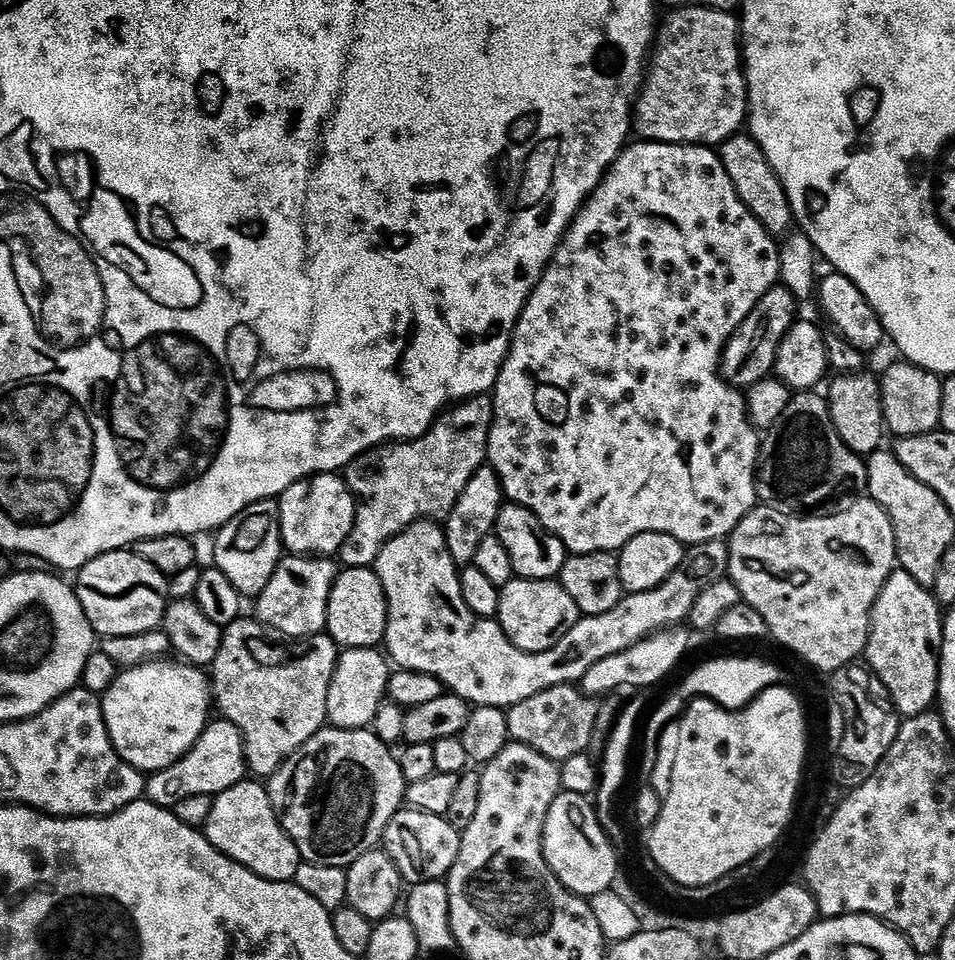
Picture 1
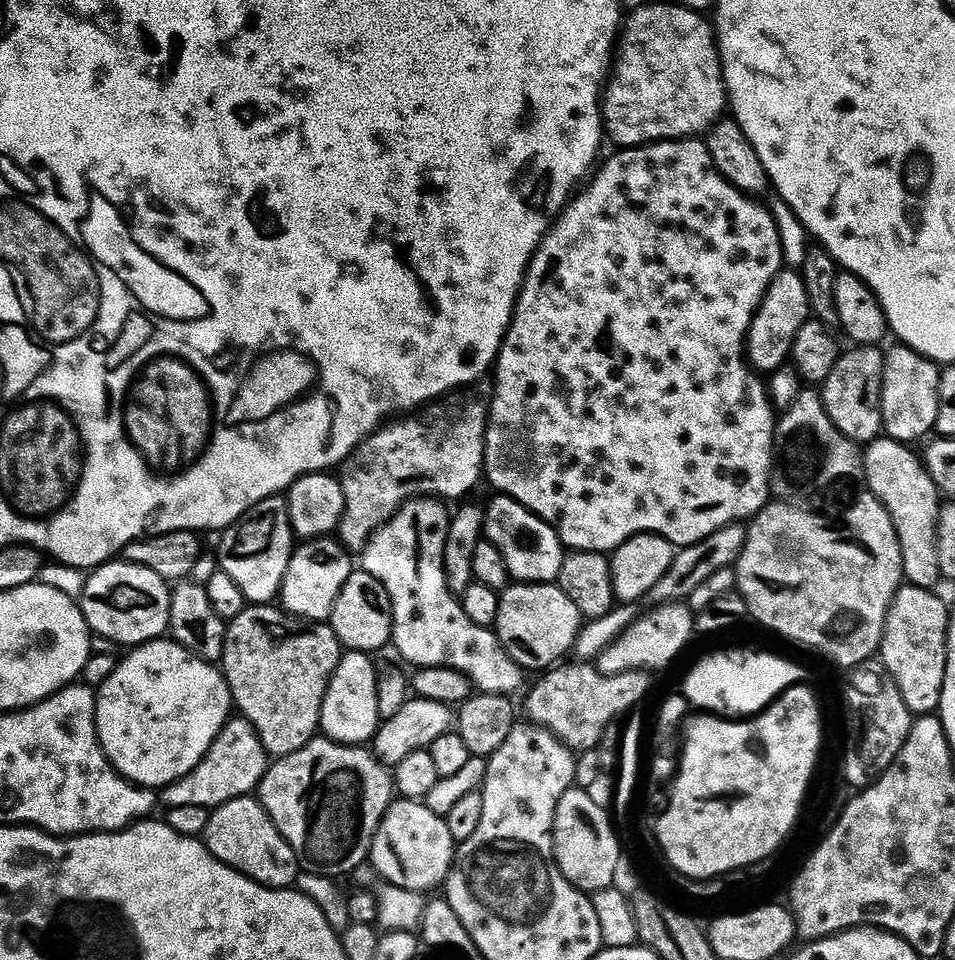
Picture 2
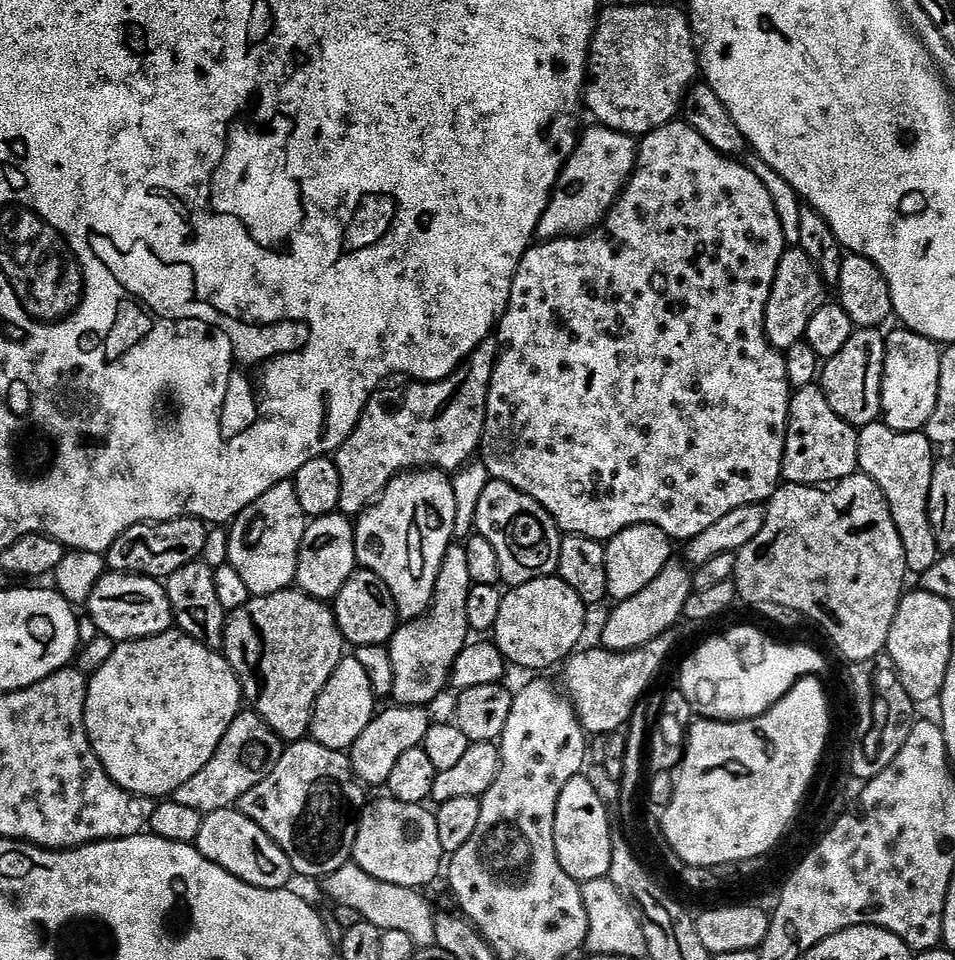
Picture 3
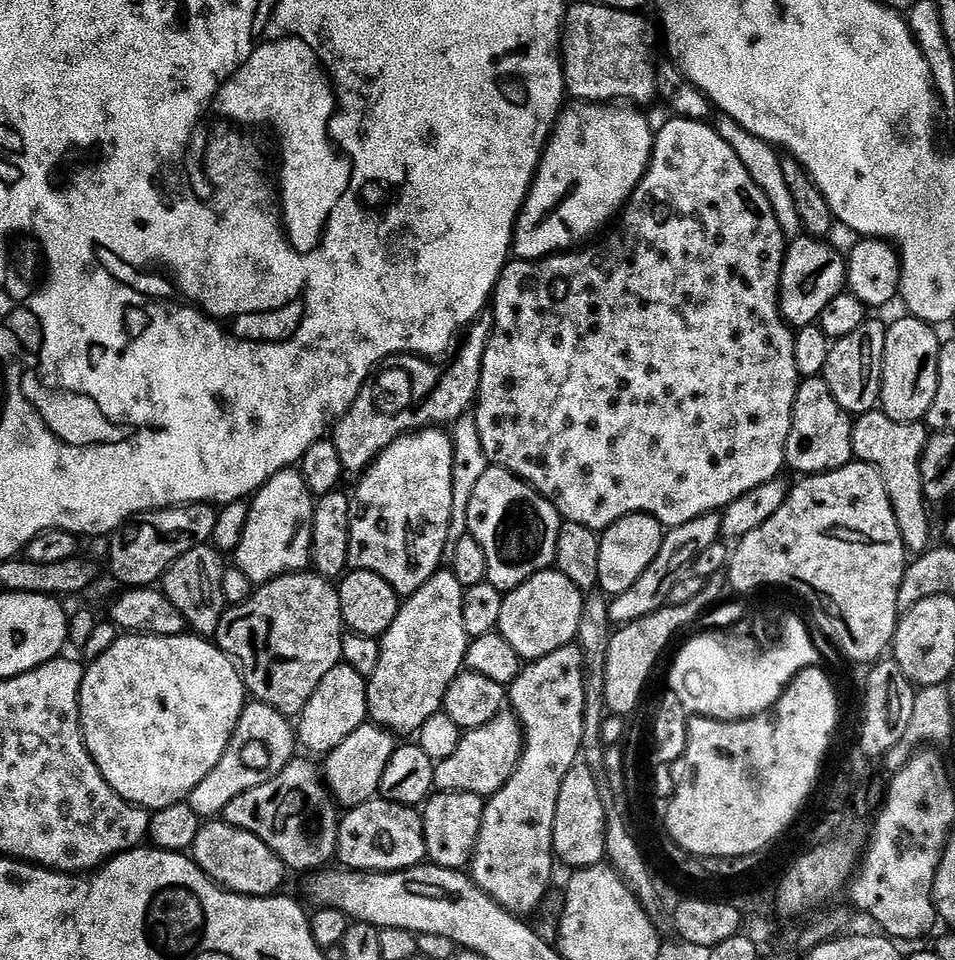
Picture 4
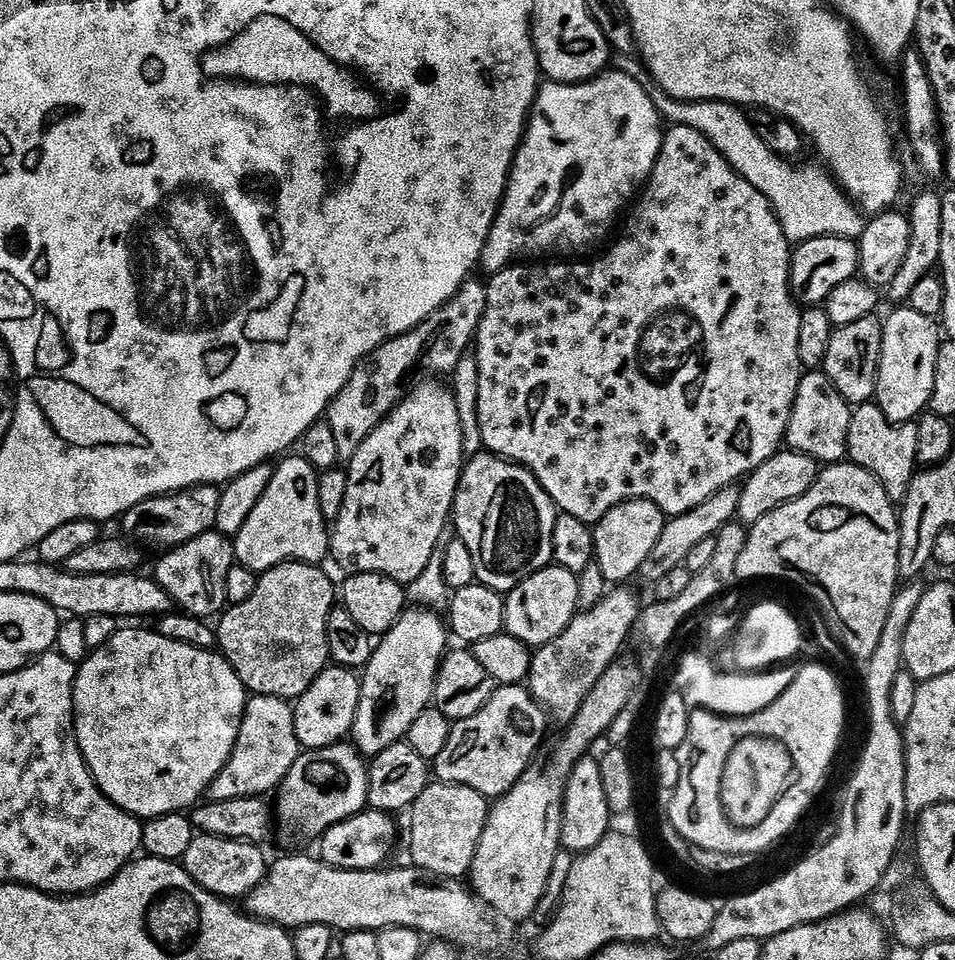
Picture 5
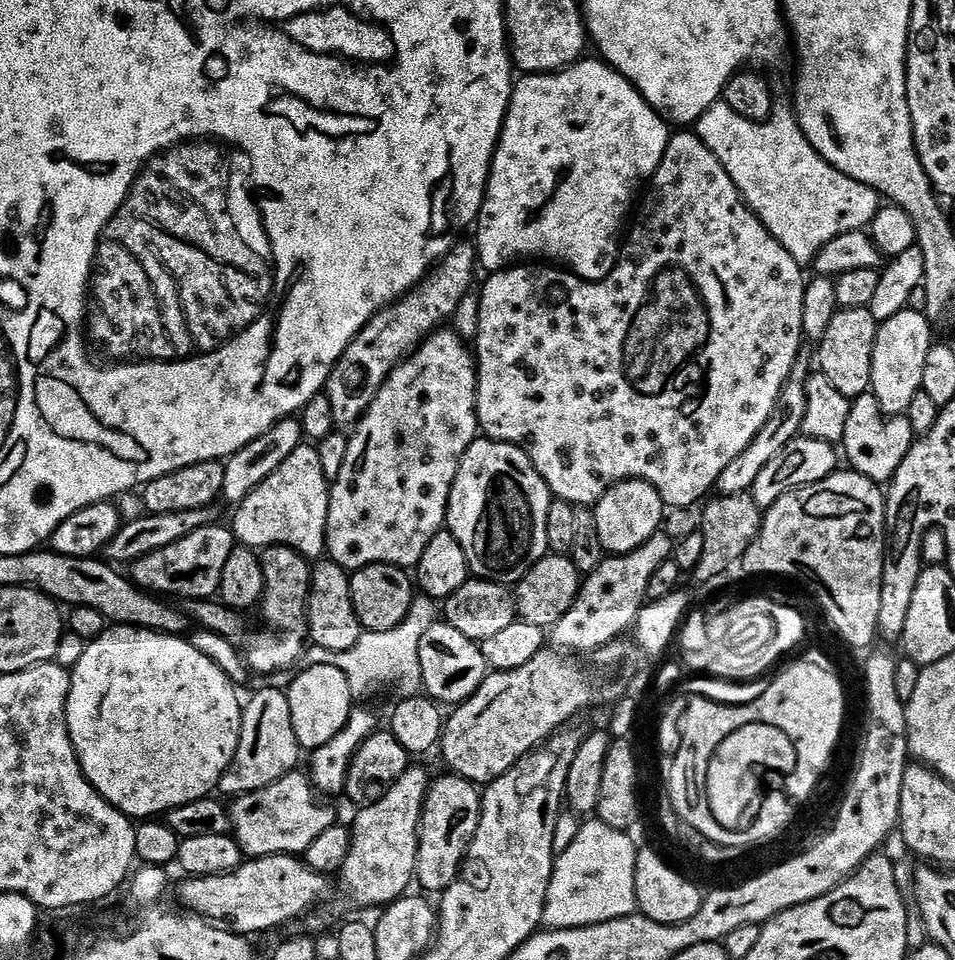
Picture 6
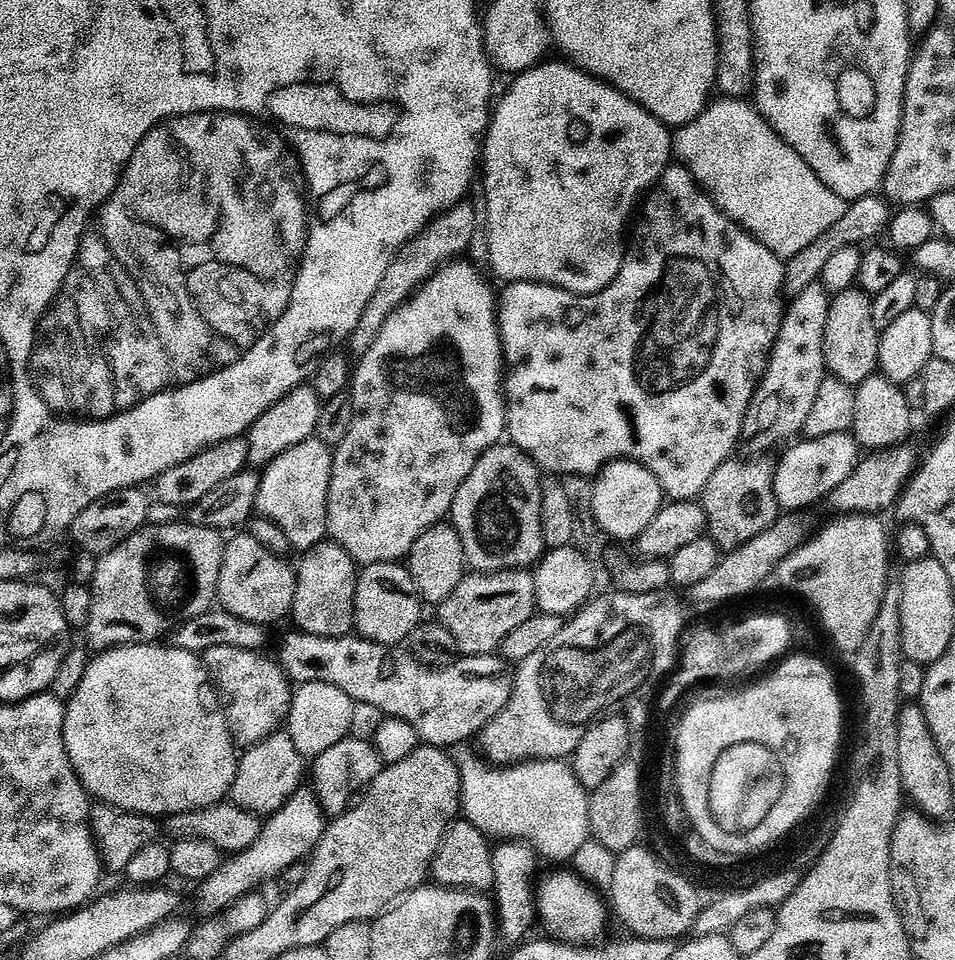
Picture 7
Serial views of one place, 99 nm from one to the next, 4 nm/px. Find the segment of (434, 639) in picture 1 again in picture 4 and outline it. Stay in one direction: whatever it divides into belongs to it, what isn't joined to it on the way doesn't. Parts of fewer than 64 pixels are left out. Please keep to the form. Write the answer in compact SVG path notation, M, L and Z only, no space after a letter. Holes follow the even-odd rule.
M427 427L423 430L407 433L412 444L404 444L404 435L398 437L390 446L386 446L380 451L379 456L373 460L372 465L355 481L356 493L351 493L350 499L350 540L348 550L348 568L355 570L361 568L367 572L373 572L382 577L395 590L396 595L407 598L412 593L417 592L424 583L433 576L434 573L441 571L443 561L443 547L446 543L447 531L450 525L451 507L453 505L453 491L451 489L451 456L452 456L452 437L447 431L439 427ZM440 432L440 444L428 444L432 436L437 436Z

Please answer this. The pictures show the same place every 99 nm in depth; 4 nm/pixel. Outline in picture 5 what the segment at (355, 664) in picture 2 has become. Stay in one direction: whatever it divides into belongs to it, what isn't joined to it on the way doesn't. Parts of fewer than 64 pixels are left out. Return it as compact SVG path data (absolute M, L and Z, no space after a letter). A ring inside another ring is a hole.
M339 666L325 668L294 704L294 730L301 749L325 748L341 743L351 733L358 714L361 677L355 671Z

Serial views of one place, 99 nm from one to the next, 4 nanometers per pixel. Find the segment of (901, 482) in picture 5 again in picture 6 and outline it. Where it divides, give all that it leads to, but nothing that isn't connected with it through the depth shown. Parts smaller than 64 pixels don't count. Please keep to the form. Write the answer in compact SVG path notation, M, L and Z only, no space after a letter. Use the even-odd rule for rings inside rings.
M874 395L858 396L852 400L850 418L846 418L846 434L842 441L842 456L848 459L851 471L870 478L878 485L887 485L894 478L902 458L911 450L914 433L907 415L887 417Z

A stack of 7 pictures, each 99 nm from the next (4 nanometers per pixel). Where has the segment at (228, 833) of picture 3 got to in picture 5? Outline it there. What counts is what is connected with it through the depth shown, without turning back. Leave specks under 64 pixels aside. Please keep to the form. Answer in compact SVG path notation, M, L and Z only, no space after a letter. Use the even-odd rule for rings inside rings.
M198 834L182 861L186 874L198 882L210 894L229 902L239 901L253 892L264 880L270 867L269 857L264 857L265 849L251 840L231 840L226 837L214 837Z

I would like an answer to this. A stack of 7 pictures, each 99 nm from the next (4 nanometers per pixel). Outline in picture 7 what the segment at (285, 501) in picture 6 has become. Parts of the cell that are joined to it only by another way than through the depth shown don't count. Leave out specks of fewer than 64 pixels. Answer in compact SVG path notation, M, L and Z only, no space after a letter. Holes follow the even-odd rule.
M310 439L286 450L263 469L256 499L256 512L274 522L286 534L293 549L307 550L328 536L328 495L332 477L331 447L318 439Z

